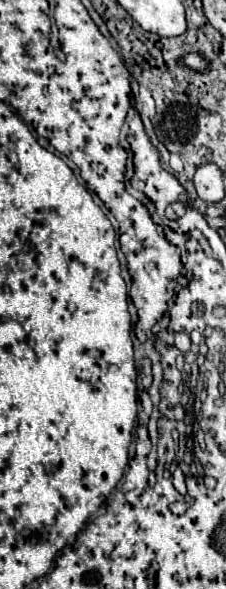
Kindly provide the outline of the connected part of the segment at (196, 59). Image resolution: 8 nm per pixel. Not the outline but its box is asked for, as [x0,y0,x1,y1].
[185,53,207,71]

